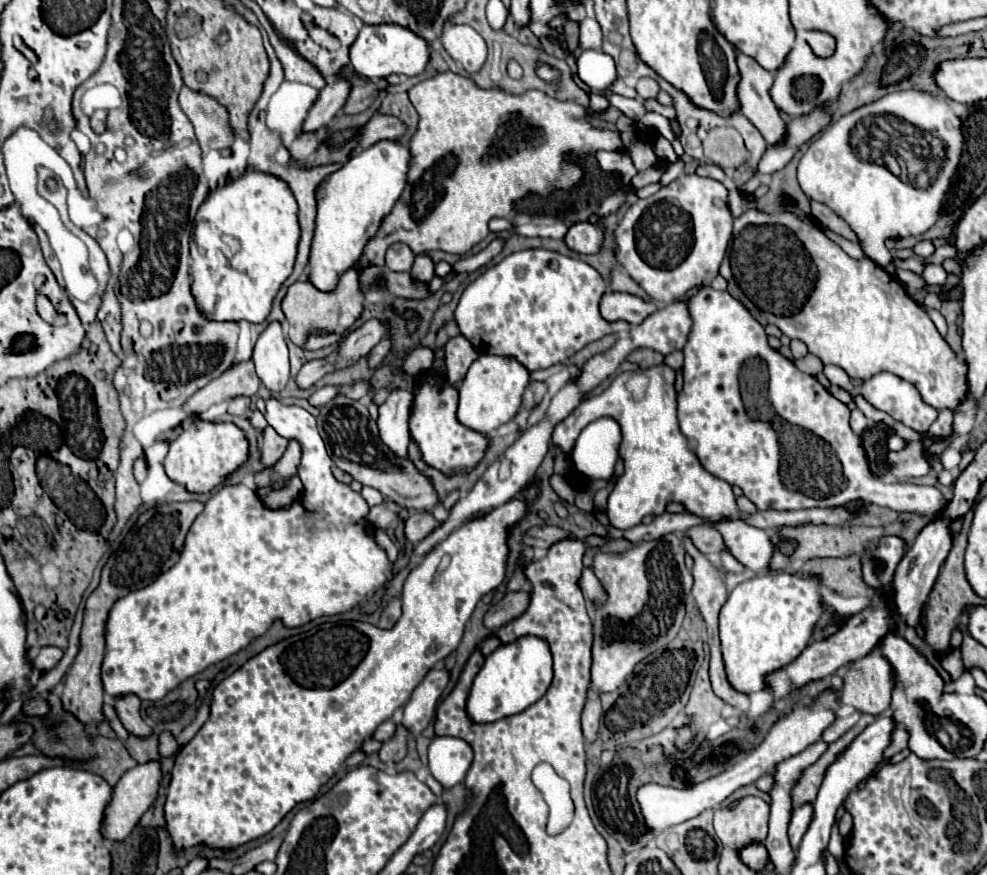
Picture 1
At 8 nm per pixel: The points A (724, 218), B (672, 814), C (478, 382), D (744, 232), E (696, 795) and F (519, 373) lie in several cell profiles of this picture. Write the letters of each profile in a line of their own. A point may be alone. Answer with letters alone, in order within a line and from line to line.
A
B E
C F
D

